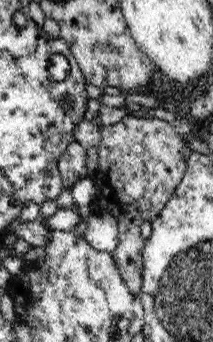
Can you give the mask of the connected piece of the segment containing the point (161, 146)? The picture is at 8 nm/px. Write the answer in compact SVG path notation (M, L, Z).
M124 116L118 123L102 126L102 143L98 149L98 172L92 175L98 189L96 209L114 216L119 229L118 245L112 251L118 272L128 290L138 296L143 282L143 247L140 227L152 221L174 195L186 171L181 153L187 138L176 133L170 122L160 118Z

